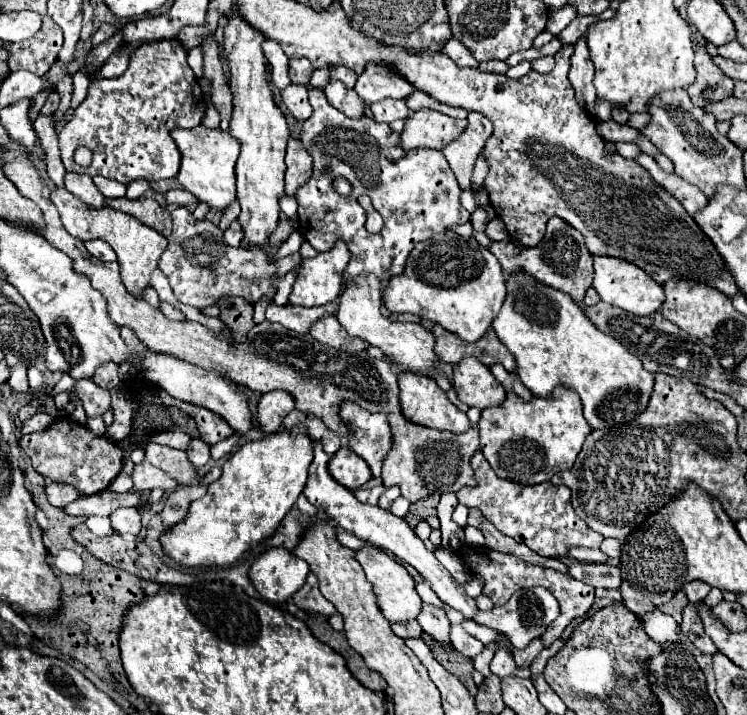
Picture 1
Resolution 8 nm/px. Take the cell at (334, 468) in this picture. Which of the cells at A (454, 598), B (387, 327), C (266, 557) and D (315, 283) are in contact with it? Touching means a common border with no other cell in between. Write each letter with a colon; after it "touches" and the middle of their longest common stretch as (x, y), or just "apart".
A: touches (334, 478)
B: apart
C: apart
D: apart

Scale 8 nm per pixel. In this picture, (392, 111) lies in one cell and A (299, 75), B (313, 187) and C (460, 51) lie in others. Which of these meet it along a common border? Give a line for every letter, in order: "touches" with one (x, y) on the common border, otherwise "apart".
A: apart
B: touches (381, 122)
C: apart

